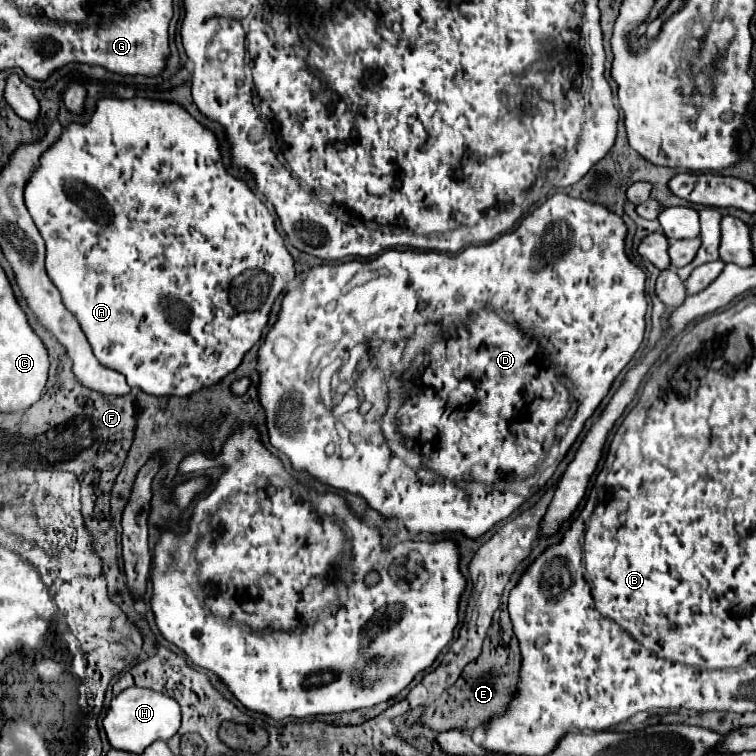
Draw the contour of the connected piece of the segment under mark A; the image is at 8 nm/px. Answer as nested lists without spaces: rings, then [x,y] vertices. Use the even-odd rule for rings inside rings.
[[[135,97],[129,101],[101,99],[97,103],[95,113],[85,125],[71,123],[63,131],[59,141],[49,151],[43,153],[39,161],[39,169],[31,175],[29,183],[25,185],[25,203],[37,229],[41,231],[47,243],[47,273],[51,281],[57,285],[57,289],[61,291],[61,297],[67,309],[73,311],[73,315],[77,315],[83,331],[87,331],[87,339],[93,347],[95,357],[99,359],[101,365],[121,371],[127,377],[131,387],[137,387],[149,395],[187,397],[199,391],[201,387],[217,383],[227,373],[231,373],[241,363],[243,355],[261,339],[261,333],[269,319],[269,311],[275,297],[287,287],[289,281],[295,279],[295,267],[293,267],[291,255],[285,255],[285,259],[249,257],[249,247],[285,247],[285,241],[279,237],[271,213],[255,197],[255,193],[247,187],[247,183],[229,175],[223,169],[215,135],[207,127],[197,123],[181,105],[175,105],[175,103],[163,103],[163,101],[141,99],[141,97]],[[237,277],[243,277],[243,283],[233,283]],[[253,277],[259,281],[253,283],[251,281]]]

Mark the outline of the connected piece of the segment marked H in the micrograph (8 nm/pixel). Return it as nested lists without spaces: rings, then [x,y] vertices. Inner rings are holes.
[[[129,687],[111,699],[111,707],[103,719],[103,727],[111,747],[141,755],[153,741],[171,739],[181,725],[181,711],[173,697],[161,695],[153,689]]]

